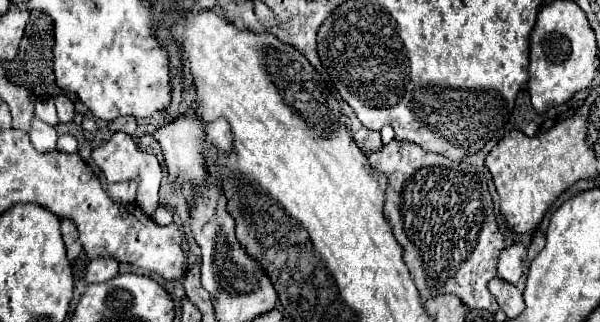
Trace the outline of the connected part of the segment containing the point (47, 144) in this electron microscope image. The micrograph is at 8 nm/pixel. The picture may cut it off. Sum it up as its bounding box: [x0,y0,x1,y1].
[29,115,57,153]

